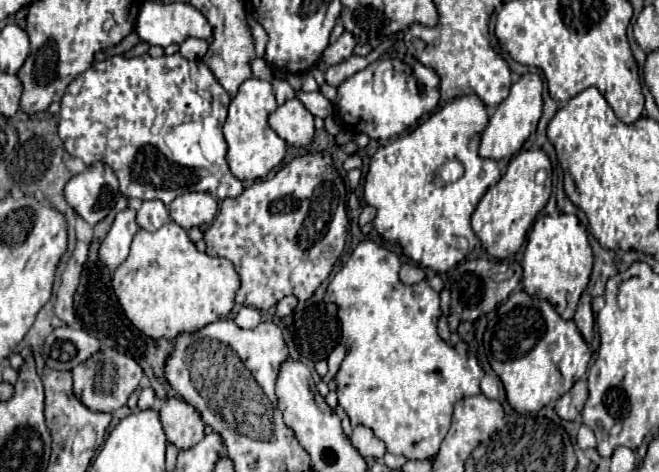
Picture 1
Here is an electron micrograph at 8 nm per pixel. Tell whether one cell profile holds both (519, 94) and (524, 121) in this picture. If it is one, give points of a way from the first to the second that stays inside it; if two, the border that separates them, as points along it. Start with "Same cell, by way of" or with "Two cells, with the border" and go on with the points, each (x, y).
Same cell, by way of (523, 108)

